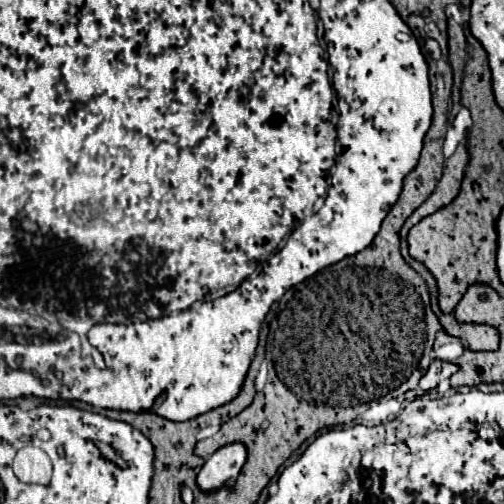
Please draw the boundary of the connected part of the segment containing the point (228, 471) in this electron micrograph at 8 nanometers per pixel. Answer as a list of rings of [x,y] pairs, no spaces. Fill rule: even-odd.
[[[237,442],[231,446],[219,448],[213,456],[207,458],[201,472],[197,474],[199,488],[203,492],[215,492],[227,486],[231,478],[239,476],[245,464],[245,458],[247,458],[247,450],[243,450],[243,446],[239,446]]]

